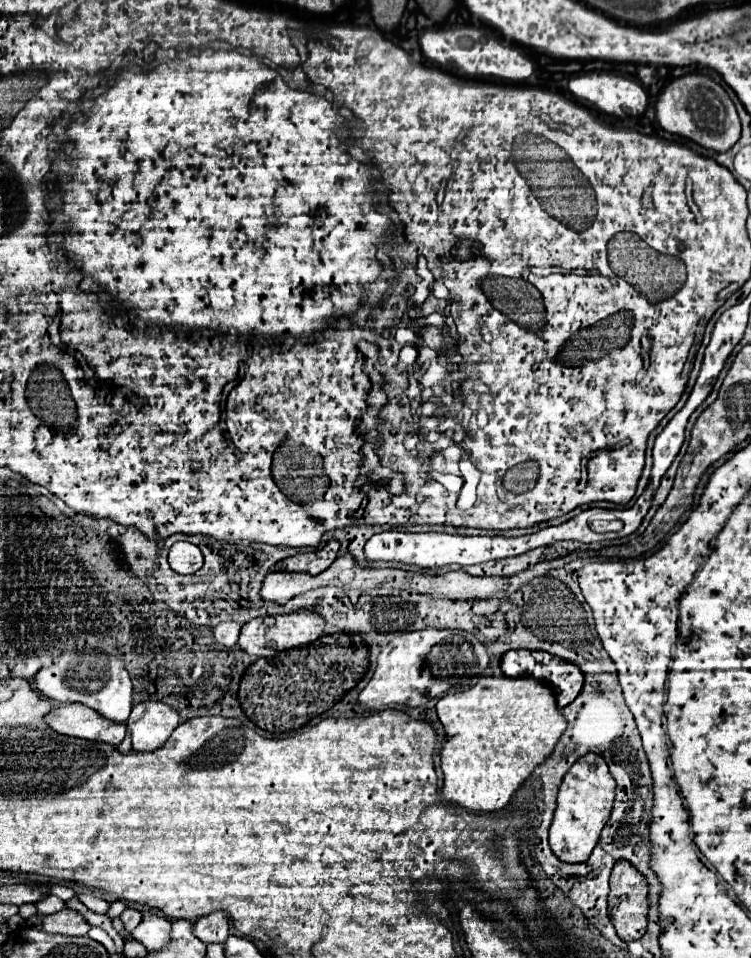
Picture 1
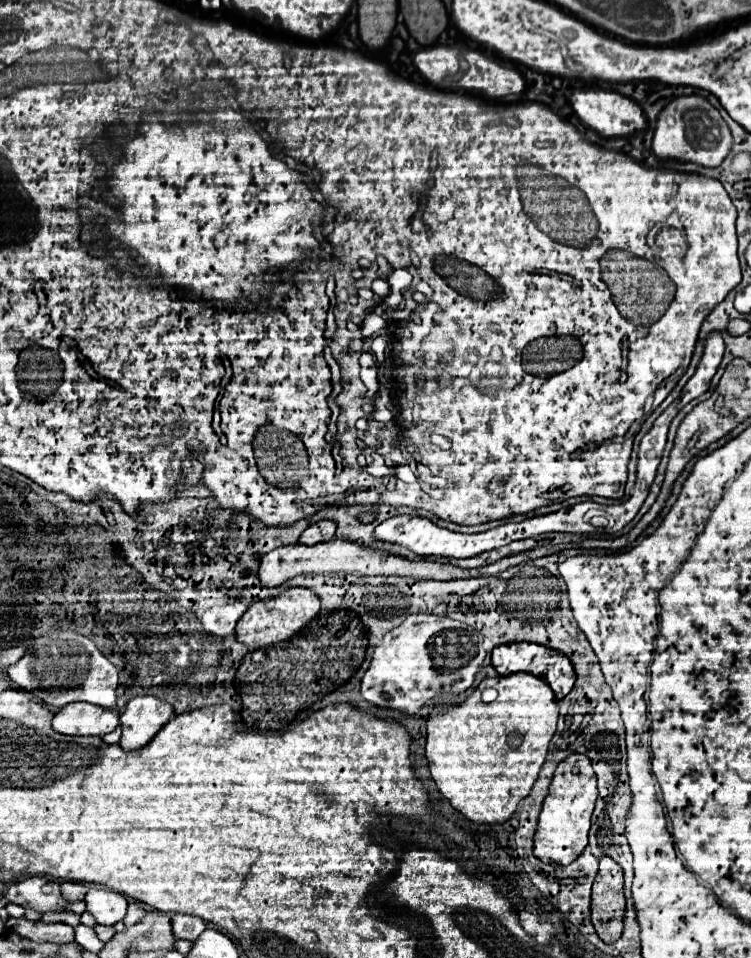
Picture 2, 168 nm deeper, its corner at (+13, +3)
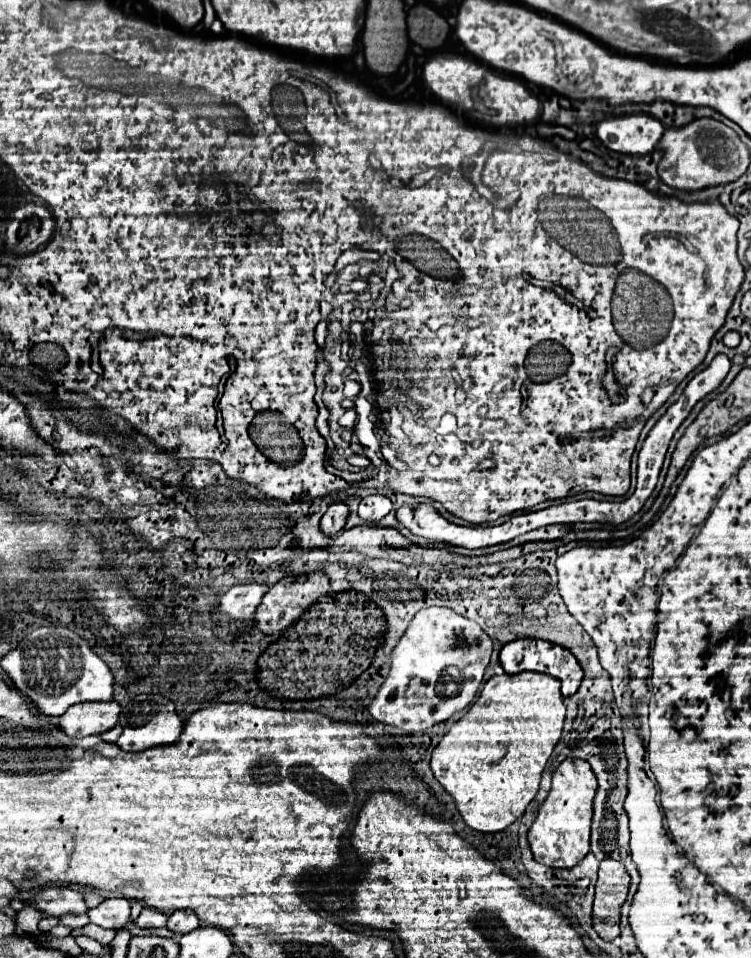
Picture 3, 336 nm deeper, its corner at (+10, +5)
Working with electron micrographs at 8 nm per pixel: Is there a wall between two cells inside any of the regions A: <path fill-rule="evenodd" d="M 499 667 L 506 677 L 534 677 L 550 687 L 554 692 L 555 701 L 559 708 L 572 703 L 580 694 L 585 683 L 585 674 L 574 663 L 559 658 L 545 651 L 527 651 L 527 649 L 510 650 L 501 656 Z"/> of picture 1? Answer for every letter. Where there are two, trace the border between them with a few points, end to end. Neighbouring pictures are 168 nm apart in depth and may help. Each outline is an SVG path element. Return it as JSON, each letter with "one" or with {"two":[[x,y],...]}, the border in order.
{"A":"one"}

